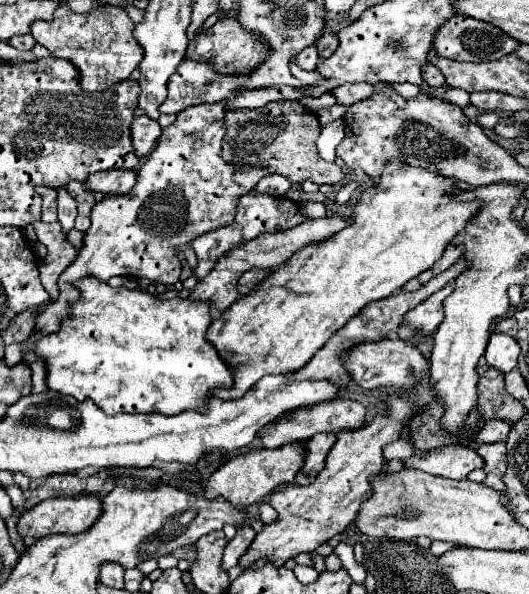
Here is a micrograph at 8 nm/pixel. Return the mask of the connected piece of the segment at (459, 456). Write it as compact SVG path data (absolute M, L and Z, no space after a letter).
M447 445L428 451L425 457L409 457L403 465L407 469L421 469L432 475L462 481L474 469L483 467L483 459L465 445Z

